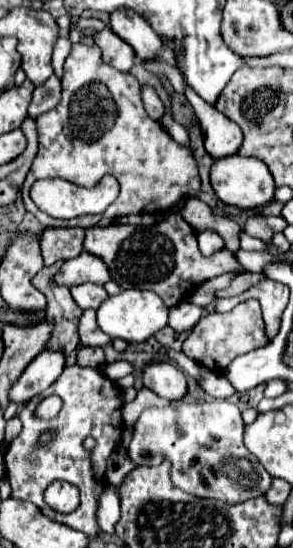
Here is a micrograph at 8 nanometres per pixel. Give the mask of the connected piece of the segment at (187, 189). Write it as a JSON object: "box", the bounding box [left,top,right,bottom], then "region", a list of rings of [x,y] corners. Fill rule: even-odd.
{"box":[22,43,202,229],"region":[[[80,43],[72,45],[72,51],[64,63],[62,99],[54,109],[36,117],[36,127],[38,127],[40,147],[38,147],[38,157],[34,157],[34,165],[30,167],[30,173],[26,175],[26,181],[22,185],[22,199],[24,199],[26,211],[32,213],[40,221],[42,227],[82,227],[82,229],[86,229],[86,227],[98,225],[98,221],[104,217],[114,219],[120,215],[140,215],[140,213],[148,213],[148,215],[156,213],[158,215],[158,213],[170,211],[182,199],[200,195],[202,183],[198,177],[198,163],[192,155],[192,149],[176,143],[158,121],[148,117],[148,113],[142,107],[138,79],[132,77],[130,73],[120,73],[114,67],[110,67],[108,63],[104,63],[100,49],[96,45],[94,47],[86,47]],[[104,175],[112,175],[118,179],[120,195],[102,213],[102,217],[100,215],[82,215],[82,217],[74,217],[74,219],[52,219],[46,213],[42,213],[36,205],[32,205],[32,199],[28,195],[32,181],[38,181],[42,177],[60,177],[60,179],[66,179],[66,181],[78,183],[78,185],[96,185]]]}

